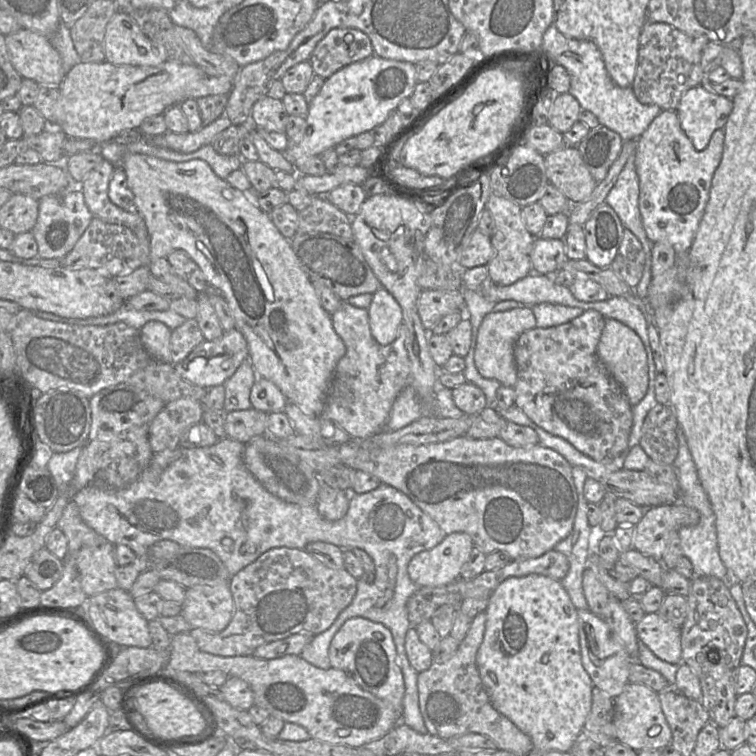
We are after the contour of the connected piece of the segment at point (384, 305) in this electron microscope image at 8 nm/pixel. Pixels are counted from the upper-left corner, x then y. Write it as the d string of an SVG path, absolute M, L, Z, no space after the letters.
M380 288L372 294L367 311L373 338L382 345L393 342L403 322L402 309L397 300L386 289Z

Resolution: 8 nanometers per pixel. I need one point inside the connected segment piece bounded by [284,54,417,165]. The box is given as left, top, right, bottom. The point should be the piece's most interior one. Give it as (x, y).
(359, 97)

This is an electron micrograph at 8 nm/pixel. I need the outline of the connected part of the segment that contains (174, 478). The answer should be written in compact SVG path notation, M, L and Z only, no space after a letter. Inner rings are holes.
M229 438L220 439L216 444L208 447L184 448L178 446L175 449L166 449L154 453L138 479L128 486L121 489L109 489L90 484L78 491L72 500L76 503L86 525L113 545L126 545L137 556L148 560L149 547L163 539L172 540L181 547L207 548L219 557L230 576L256 561L263 553L278 547L304 549L310 543L325 542L343 550L358 548L365 551L375 565L374 581L366 583L358 579L357 592L351 604L340 613L327 630L312 638L300 656L318 668L330 669L332 668L329 658L331 641L348 619L362 617L383 624L393 635L397 649L397 663L403 673L405 694L401 722L419 733L428 733L419 708L417 688L419 672L410 664L405 650L406 635L411 628L407 603L410 597L421 588L411 580L407 569L413 556L434 548L443 541L447 534L408 496L384 483L370 492L351 493L346 515L337 521L328 521L319 514L316 504L309 506L291 504L268 492L246 468L243 462L244 450L245 443ZM387 588L393 589L393 597L383 607L377 607L377 601L384 596Z

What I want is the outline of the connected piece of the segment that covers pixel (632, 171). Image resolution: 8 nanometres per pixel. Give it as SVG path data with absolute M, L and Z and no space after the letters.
M635 156L627 159L617 180L609 191L605 203L617 213L624 229L628 229L640 240L646 255L643 276L639 284L633 289L641 299L646 299L651 275L651 253L654 243L651 242L644 230L639 207L639 180L635 167Z

